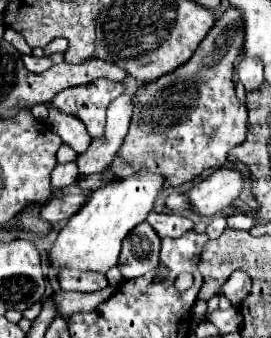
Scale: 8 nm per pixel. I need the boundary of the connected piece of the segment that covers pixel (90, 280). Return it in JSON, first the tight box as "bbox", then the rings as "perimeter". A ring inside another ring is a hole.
{"bbox":[58,269,108,293],"perimeter":[[[62,269],[58,275],[58,281],[60,281],[60,289],[80,291],[80,293],[92,293],[108,287],[106,275],[74,271],[74,269]]]}

